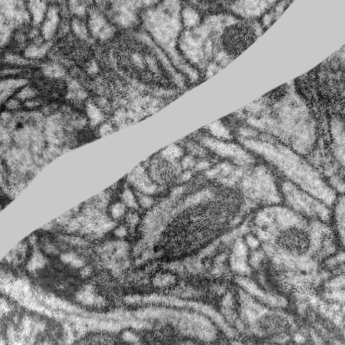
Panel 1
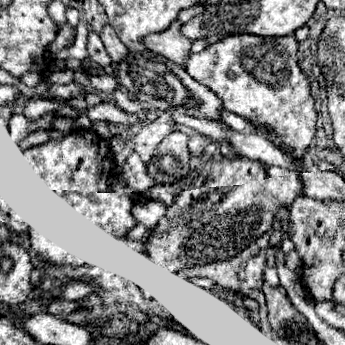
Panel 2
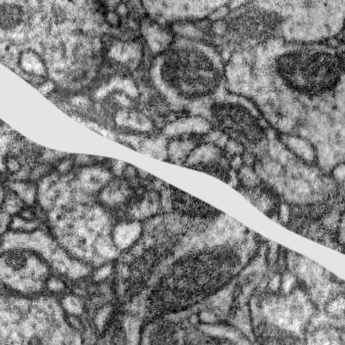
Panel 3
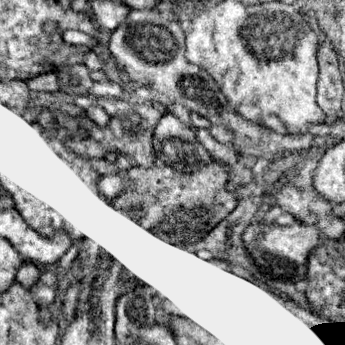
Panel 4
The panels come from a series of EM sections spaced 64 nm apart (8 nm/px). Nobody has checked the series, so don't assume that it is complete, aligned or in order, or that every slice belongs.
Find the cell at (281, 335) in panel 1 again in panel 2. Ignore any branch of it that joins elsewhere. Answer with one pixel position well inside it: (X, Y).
(287, 322)

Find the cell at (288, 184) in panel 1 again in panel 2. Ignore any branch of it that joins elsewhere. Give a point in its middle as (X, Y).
(316, 185)

